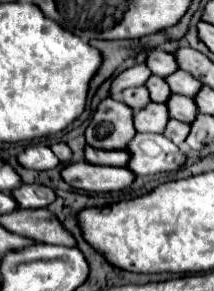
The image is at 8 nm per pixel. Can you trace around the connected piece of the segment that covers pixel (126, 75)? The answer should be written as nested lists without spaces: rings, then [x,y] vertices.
[[[143,64],[119,72],[119,74],[113,78],[111,88],[109,88],[111,98],[119,98],[121,90],[125,90],[125,88],[129,88],[129,86],[143,86],[149,76],[151,76],[151,72],[149,72],[149,68],[145,68]]]

